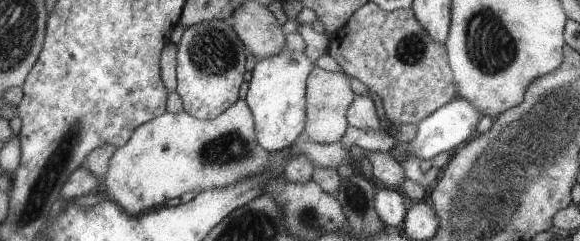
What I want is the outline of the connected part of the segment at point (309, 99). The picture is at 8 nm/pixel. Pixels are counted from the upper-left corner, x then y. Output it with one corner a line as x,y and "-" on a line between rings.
319,66
307,77
306,103
307,123
305,133
312,142
318,144
332,144
339,142
350,126
347,121
347,109
355,99
355,93
351,89
350,78
343,72
332,72

